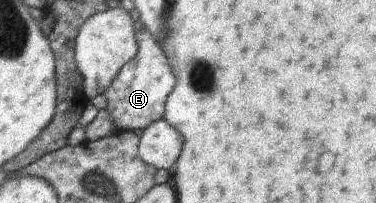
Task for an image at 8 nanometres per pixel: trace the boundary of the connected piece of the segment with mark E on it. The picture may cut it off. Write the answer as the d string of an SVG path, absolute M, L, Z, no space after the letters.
M140 20L133 24L138 46L137 54L120 68L104 93L107 99L105 110L113 119L118 131L145 130L153 121L162 118L167 97L176 85L167 55L164 55L159 43Z

